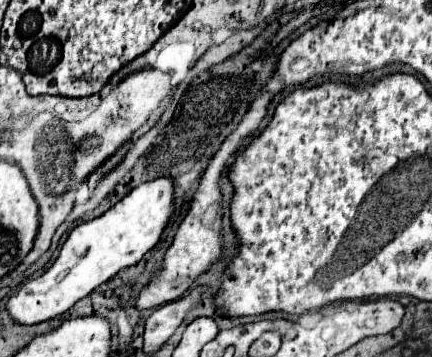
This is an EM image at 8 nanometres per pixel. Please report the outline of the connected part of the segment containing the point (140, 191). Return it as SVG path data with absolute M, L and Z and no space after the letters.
M156 177L132 189L104 215L76 225L64 241L54 265L40 277L28 281L6 303L8 313L24 325L42 323L68 311L118 271L136 265L162 237L174 213L174 179Z

